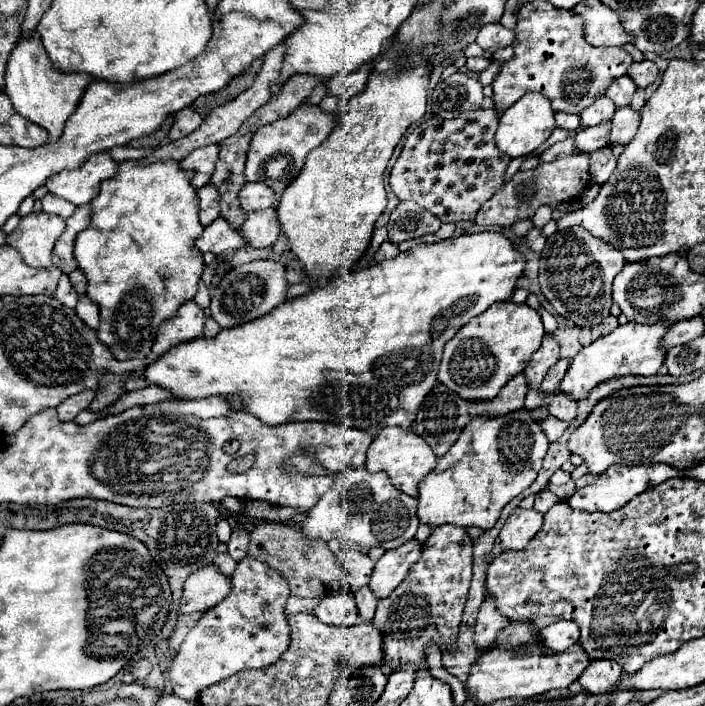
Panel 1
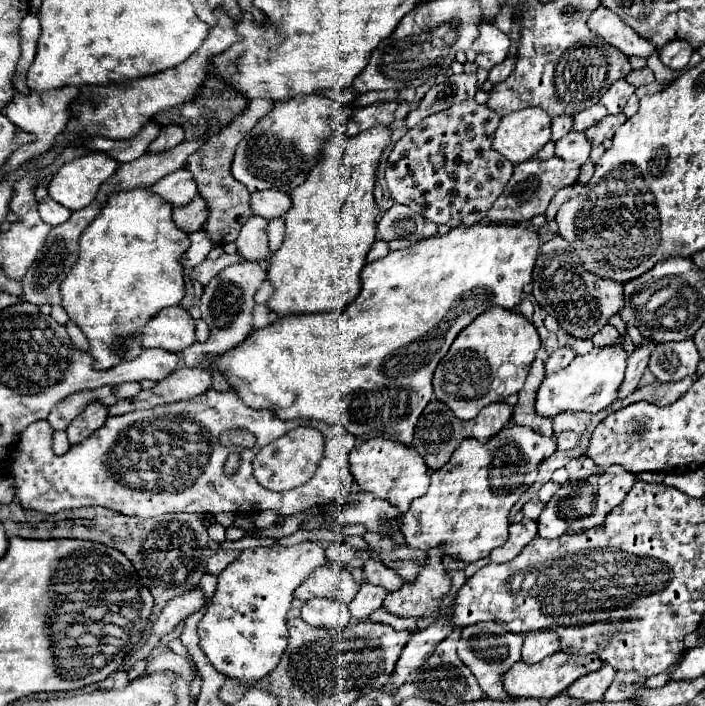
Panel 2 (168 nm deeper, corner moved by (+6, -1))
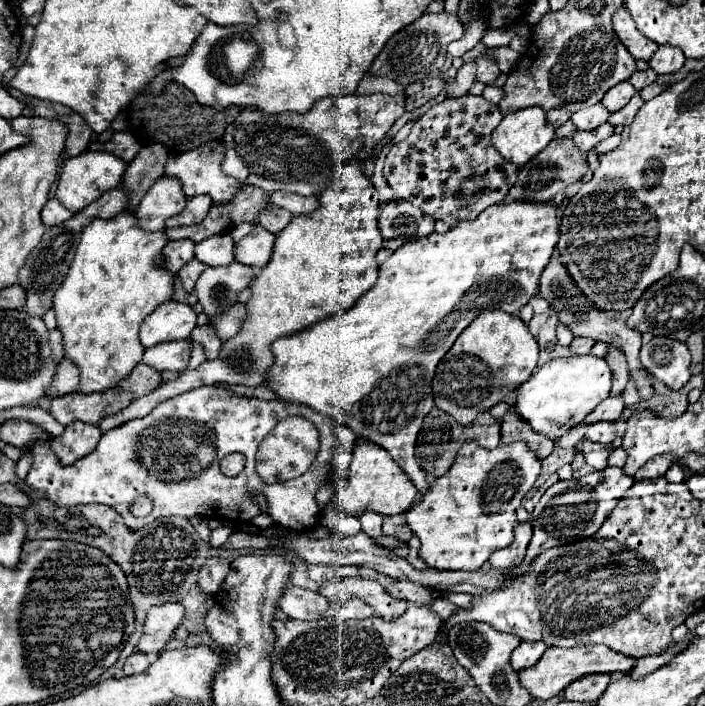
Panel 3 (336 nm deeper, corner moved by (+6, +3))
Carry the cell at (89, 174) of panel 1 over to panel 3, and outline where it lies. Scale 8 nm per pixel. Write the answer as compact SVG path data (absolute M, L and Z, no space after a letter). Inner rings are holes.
M82 152L74 158L68 158L62 166L62 174L58 180L58 188L56 188L56 198L70 210L70 212L78 212L84 206L88 206L90 202L94 202L94 198L98 198L98 194L110 190L110 186L116 186L122 176L124 176L126 164L116 158L110 152Z

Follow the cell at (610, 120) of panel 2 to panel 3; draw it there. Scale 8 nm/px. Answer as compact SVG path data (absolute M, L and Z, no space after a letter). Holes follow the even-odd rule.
M634 94L634 98L624 106L624 108L620 108L618 112L612 112L610 114L610 118L608 118L608 122L612 124L612 126L618 126L618 124L630 124L632 122L632 118L634 118L634 114L638 112L638 108L642 106L644 102L642 102L642 98L638 96L638 94Z

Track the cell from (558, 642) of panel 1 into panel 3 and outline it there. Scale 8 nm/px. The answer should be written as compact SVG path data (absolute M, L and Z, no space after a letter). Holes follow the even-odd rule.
M524 640L524 642L520 642L520 646L514 650L510 662L512 662L514 670L518 672L518 670L522 670L522 668L534 666L534 664L542 658L544 652L546 652L546 646L544 646L542 642L528 642L528 640Z

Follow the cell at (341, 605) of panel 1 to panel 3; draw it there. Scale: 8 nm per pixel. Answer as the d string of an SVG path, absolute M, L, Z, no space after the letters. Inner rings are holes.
M288 584L284 596L280 598L280 610L288 614L288 618L298 618L298 620L320 620L328 614L330 602L318 592L296 588Z

